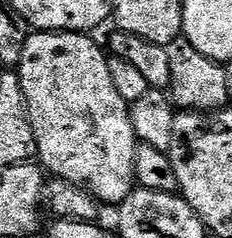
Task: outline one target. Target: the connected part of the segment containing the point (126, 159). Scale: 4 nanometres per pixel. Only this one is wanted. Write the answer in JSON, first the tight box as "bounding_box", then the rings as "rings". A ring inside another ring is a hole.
{"bounding_box":[16,32,138,204],"rings":[[[34,32],[24,44],[24,56],[16,67],[26,97],[26,111],[36,140],[36,158],[43,171],[57,181],[86,190],[99,203],[121,204],[134,189],[138,137],[132,128],[130,108],[112,85],[107,51],[93,42],[89,33]]]}

